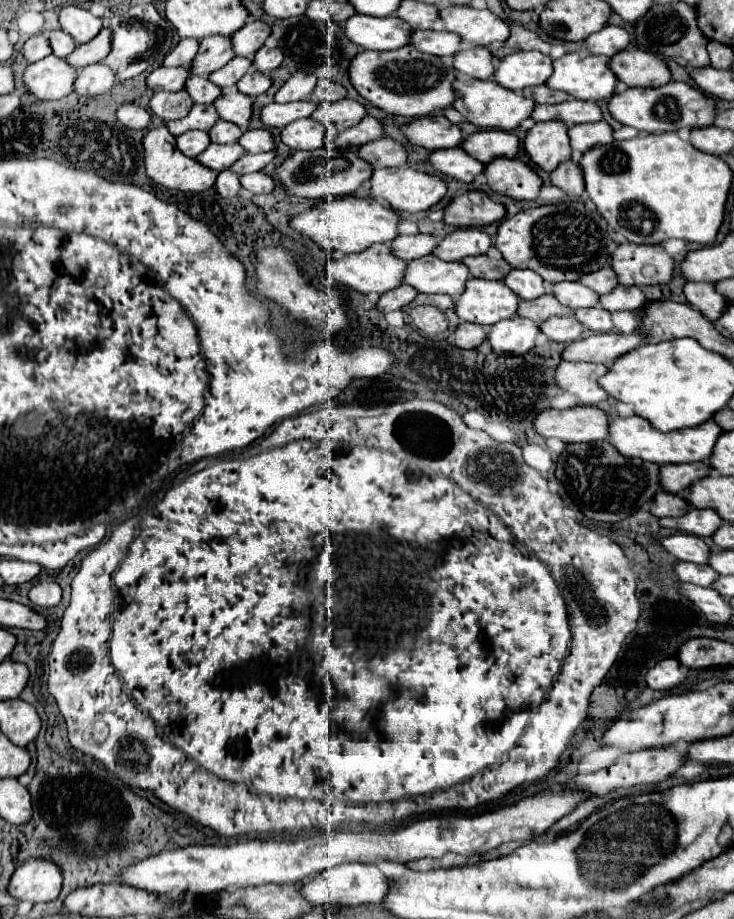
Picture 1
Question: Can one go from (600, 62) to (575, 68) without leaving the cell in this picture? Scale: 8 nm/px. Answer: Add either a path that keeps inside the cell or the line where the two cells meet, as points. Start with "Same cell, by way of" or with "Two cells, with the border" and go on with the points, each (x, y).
Same cell, by way of (592, 71)

